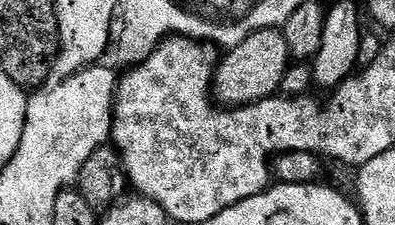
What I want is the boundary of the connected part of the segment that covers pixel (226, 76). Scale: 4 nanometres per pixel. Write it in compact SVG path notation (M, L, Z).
M259 28L238 46L225 51L214 72L213 97L223 107L251 106L265 98L275 97L281 91L284 72L292 64L288 52L288 40L278 28Z

